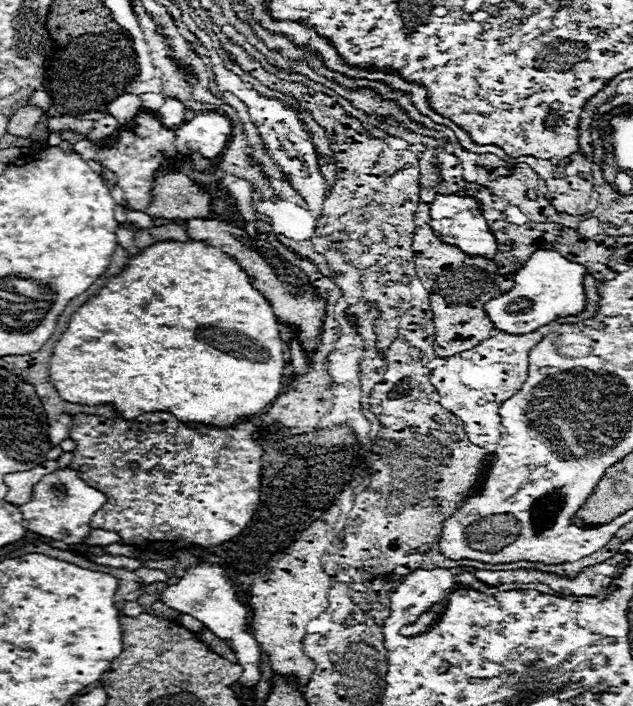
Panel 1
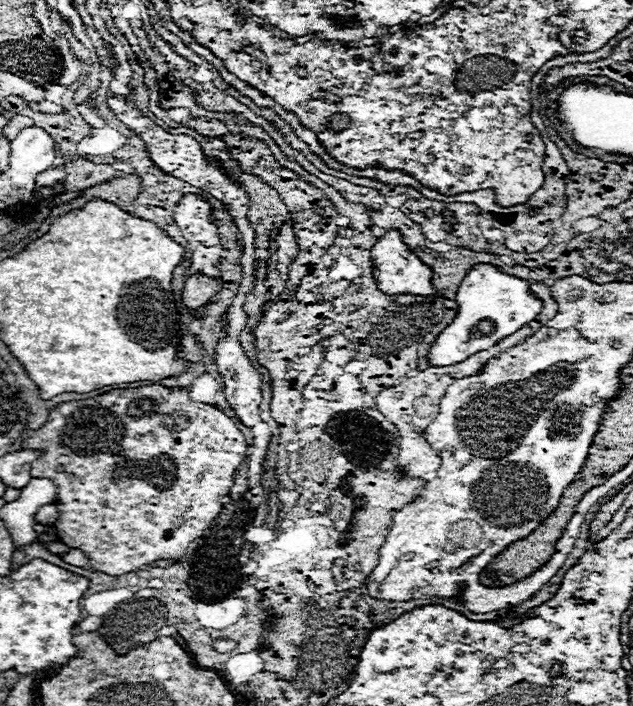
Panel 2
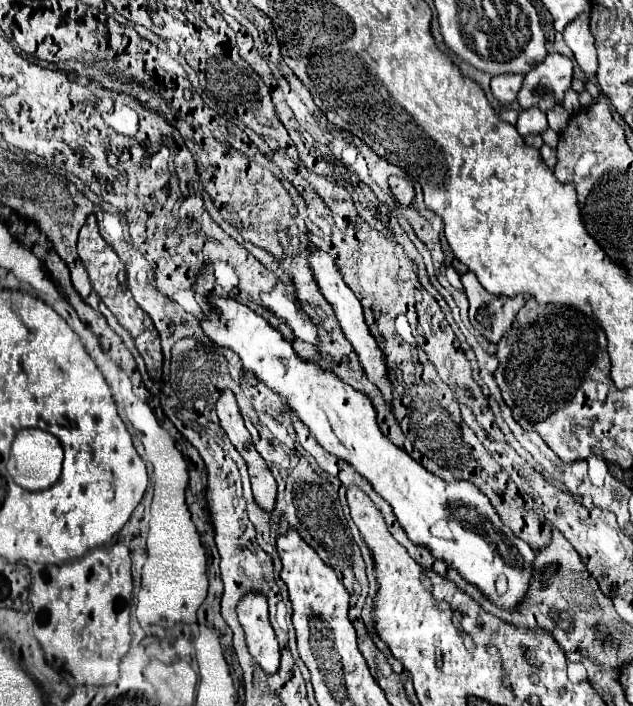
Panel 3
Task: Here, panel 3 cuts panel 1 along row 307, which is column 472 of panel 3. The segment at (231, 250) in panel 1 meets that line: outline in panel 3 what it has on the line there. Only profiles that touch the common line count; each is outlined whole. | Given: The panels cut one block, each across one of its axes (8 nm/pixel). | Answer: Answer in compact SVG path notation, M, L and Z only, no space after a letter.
M464 272L460 276L464 292L470 302L470 324L490 342L498 342L502 334L512 326L514 316L524 306L526 298L518 294L516 298L496 298L488 294L474 272Z

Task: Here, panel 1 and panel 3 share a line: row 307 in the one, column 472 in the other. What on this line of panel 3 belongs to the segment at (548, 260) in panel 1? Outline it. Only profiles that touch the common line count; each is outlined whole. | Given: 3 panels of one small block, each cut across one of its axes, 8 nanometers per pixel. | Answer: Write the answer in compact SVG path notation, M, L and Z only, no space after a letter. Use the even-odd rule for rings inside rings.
M212 296L212 306L214 310L208 316L202 316L204 332L216 344L234 350L244 368L254 372L282 398L286 412L296 414L324 450L348 462L372 484L372 488L392 506L394 516L412 542L428 546L436 558L454 566L466 582L476 586L490 602L496 602L496 606L516 610L520 602L524 602L530 580L536 574L534 552L504 526L490 500L472 486L472 482L458 480L448 484L394 446L380 432L370 398L364 398L362 392L354 390L332 372L324 372L318 364L302 362L292 344L254 310L232 298L218 296ZM500 576L506 576L508 580L506 594L498 594L496 582Z

